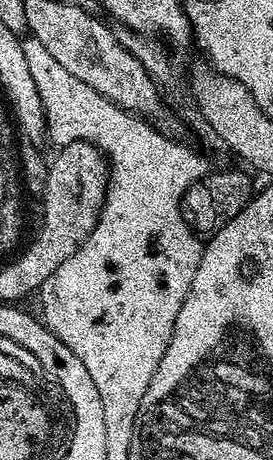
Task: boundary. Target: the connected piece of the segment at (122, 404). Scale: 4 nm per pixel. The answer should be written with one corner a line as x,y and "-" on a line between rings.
28,36
23,41
23,50
25,59
29,63
29,75
33,75
33,83
37,83
37,95
41,95
43,100
43,110
47,120
46,136
52,137
59,147
68,145
70,141
89,141
96,145
99,152
107,158
109,166
107,200
103,202
103,210
99,221
95,224
95,230
83,240
77,251
73,251
73,255
69,255
69,259
65,259
65,263
61,263
61,267
57,267
57,271
53,271
53,275
49,275
49,279
45,279
45,283
37,290
37,298
39,297
39,305
43,308
42,320
46,322
49,331
53,331
53,335
57,335
57,339
61,339
61,343
65,343
65,347
69,347
69,351
73,351
73,355
77,355
77,359
85,363
85,371
89,371
97,387
97,395
101,395
101,407
111,407
111,437
127,437
127,421
137,423
137,411
141,407
141,399
145,399
145,391
153,379
153,371
157,371
161,363
161,355
165,355
165,347
169,347
169,339
173,335
173,323
177,323
177,311
181,311
181,303
185,303
185,295
189,295
191,290
193,275
197,275
197,263
201,263
204,242
197,239
196,234
184,221
181,202
187,188
207,176
209,166
205,158
198,157
189,146
182,145
182,140
159,132
152,122
135,116
128,109
117,107
112,101
105,99
105,95
93,91
89,83
81,83
81,79
69,75
69,71
65,71
65,67
61,67
61,63
57,63
57,59
53,59
53,55
49,55
49,51
45,51
45,47
41,47
41,43
35,37

